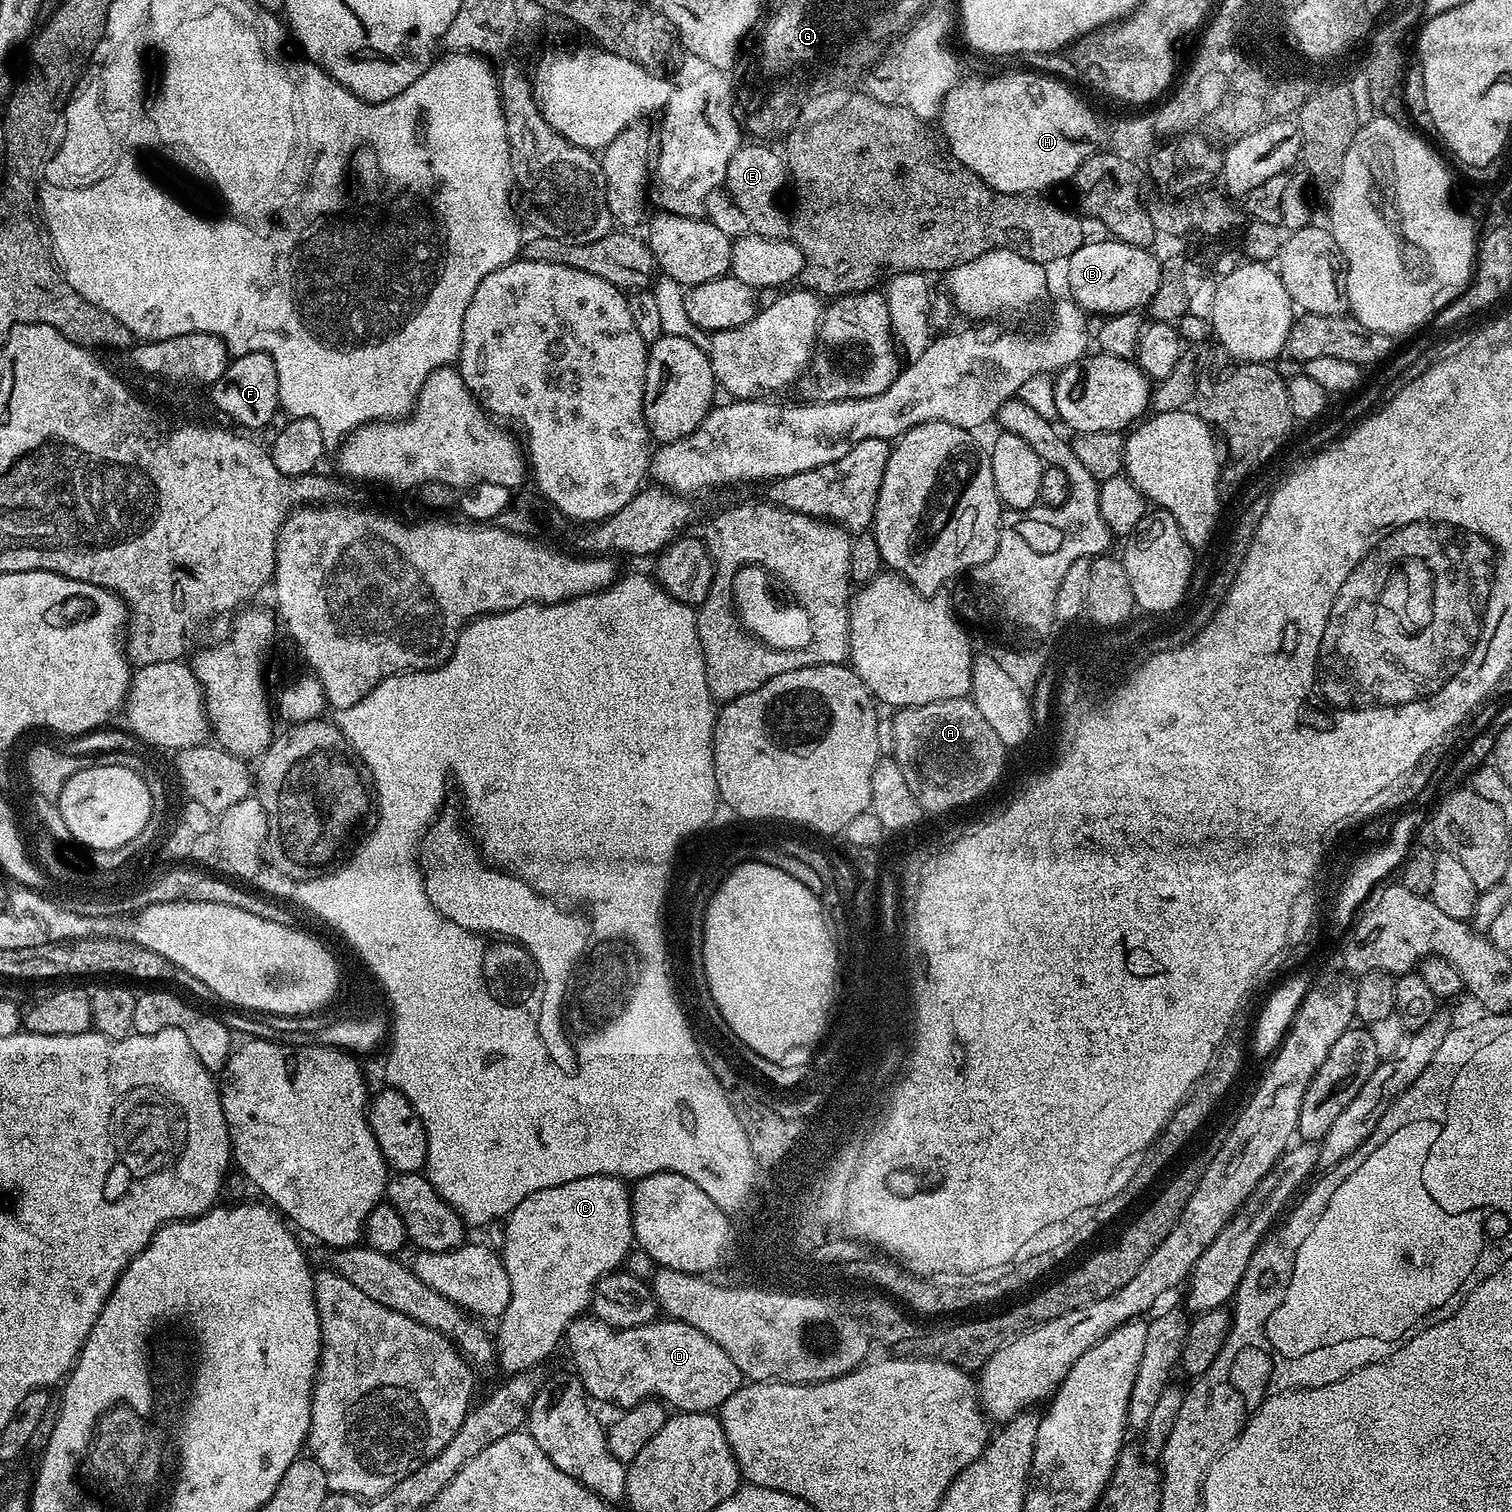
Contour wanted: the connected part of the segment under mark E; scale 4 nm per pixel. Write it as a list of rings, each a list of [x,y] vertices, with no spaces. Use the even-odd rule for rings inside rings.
[[[744,142],[730,159],[723,187],[732,195],[734,202],[738,202],[738,210],[746,214],[748,227],[755,235],[786,240],[792,234],[792,221],[786,215],[786,208],[784,212],[780,205],[780,195],[789,184],[790,173],[785,157],[775,147]]]

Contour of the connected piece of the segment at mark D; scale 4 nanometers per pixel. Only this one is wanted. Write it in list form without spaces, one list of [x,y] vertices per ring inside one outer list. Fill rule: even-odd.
[[[585,1314],[568,1327],[566,1348],[567,1344],[572,1351],[571,1367],[575,1375],[580,1377],[585,1393],[593,1401],[617,1404],[620,1410],[633,1408],[641,1400],[655,1398],[671,1406],[676,1412],[712,1412],[719,1409],[726,1398],[730,1398],[730,1394],[742,1387],[738,1366],[734,1366],[730,1354],[726,1354],[722,1346],[710,1342],[710,1338],[702,1334],[702,1330],[694,1330],[694,1326],[671,1318],[657,1318],[651,1324],[643,1324],[637,1328],[612,1328],[609,1324],[603,1324]]]

